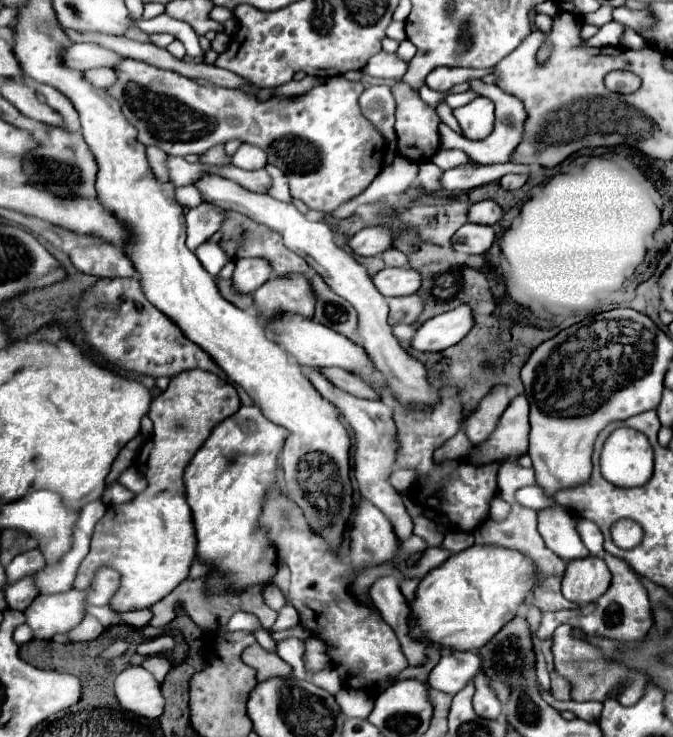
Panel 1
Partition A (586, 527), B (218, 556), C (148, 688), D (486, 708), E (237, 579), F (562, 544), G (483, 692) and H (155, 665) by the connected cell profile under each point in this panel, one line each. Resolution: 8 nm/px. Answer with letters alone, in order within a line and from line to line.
A
B E
C
D G
F
H

